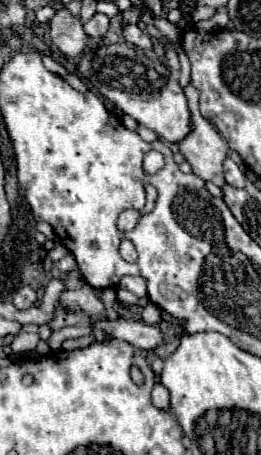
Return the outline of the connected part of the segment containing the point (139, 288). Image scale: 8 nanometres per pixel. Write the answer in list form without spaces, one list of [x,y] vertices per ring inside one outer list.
[[[124,276],[120,280],[120,286],[134,292],[136,296],[146,296],[148,288],[146,288],[146,280],[142,276]]]

